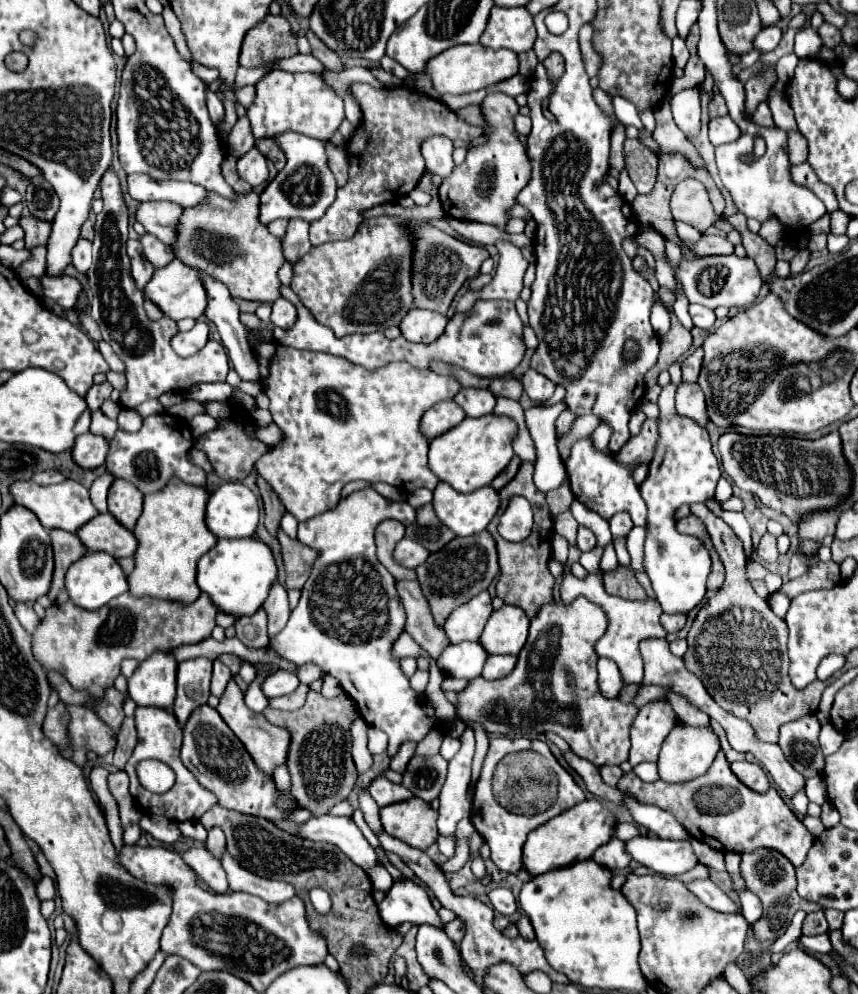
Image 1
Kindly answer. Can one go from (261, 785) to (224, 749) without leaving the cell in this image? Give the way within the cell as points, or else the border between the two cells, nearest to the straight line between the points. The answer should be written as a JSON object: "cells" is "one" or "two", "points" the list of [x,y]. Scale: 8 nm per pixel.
{"cells":"one","points":[[250,766]]}

